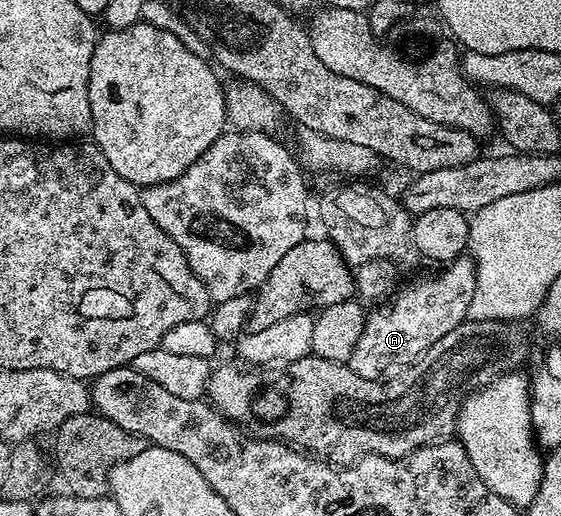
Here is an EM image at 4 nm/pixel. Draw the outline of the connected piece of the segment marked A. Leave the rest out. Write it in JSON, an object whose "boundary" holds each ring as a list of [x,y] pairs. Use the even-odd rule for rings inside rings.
{"boundary":[[[471,254],[460,255],[437,271],[440,272],[433,279],[416,279],[401,286],[395,292],[396,304],[389,311],[365,318],[362,337],[358,337],[358,345],[354,345],[354,353],[347,361],[351,374],[380,379],[411,367],[443,334],[468,319],[476,288],[476,263]]]}

